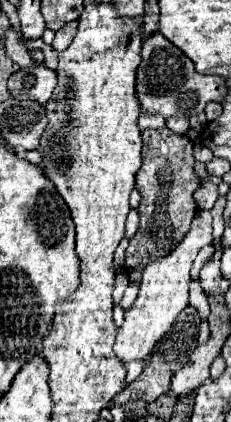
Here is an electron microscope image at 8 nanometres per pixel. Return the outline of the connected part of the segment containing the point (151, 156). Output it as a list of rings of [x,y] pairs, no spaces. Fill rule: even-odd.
[[[164,128],[144,130],[142,140],[142,168],[136,174],[136,188],[142,196],[138,206],[140,228],[130,238],[126,262],[152,262],[164,258],[188,234],[192,216],[196,216],[198,212],[192,194],[200,186],[200,180],[194,174],[192,142],[188,140],[188,136],[180,136]]]

